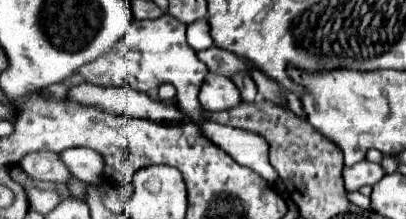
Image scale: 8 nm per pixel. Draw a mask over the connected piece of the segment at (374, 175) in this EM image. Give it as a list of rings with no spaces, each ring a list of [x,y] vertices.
[[[362,160],[357,163],[356,166],[344,167],[342,171],[342,177],[344,180],[344,186],[346,190],[354,192],[366,184],[376,184],[380,178],[384,176],[384,170],[380,164],[374,164],[370,160]]]

